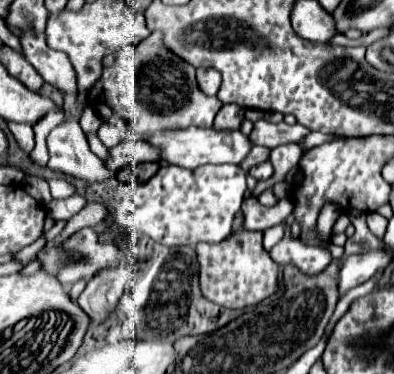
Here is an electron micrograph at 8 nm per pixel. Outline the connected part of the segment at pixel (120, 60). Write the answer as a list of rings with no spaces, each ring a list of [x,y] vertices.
[[[161,31],[149,35],[145,41],[135,45],[125,45],[111,53],[113,65],[103,67],[101,83],[105,103],[127,123],[129,139],[145,139],[157,131],[185,129],[191,125],[211,127],[215,113],[221,109],[217,97],[209,97],[197,89],[195,67],[181,61],[175,53],[165,49]]]

